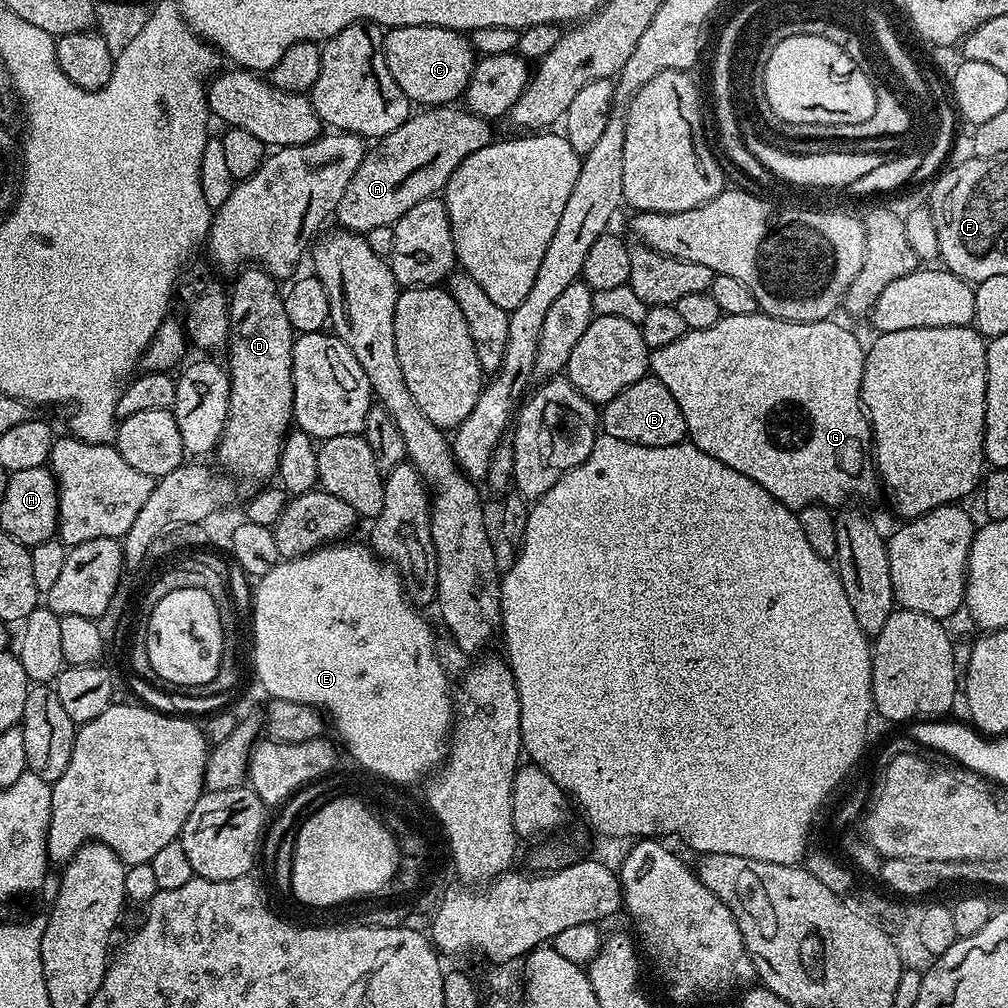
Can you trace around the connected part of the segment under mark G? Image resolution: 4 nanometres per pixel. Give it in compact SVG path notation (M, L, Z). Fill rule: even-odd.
M757 314L755 316L721 315L714 326L706 330L689 330L678 342L670 342L670 346L655 349L650 356L650 372L657 380L674 394L674 402L678 402L678 410L682 410L682 418L686 418L688 427L687 439L698 450L718 458L730 470L738 470L738 474L746 474L762 490L766 490L778 502L787 508L799 510L811 504L825 504L830 509L844 506L847 500L856 500L859 496L868 496L878 488L878 473L874 459L872 443L872 425L860 403L860 374L864 367L866 355L865 345L848 328L835 324L835 319L818 322L790 322L779 320L773 316Z

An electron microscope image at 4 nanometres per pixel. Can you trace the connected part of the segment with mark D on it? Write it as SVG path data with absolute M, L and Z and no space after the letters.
M245 266L235 273L232 288L230 284L230 303L228 306L228 343L226 345L226 353L228 352L228 364L226 363L226 371L228 381L230 382L230 410L226 418L226 426L220 435L220 442L214 449L214 456L220 459L219 467L221 469L229 468L232 472L241 472L248 480L264 480L260 482L268 482L268 480L277 475L280 467L280 451L284 445L284 437L288 435L293 427L292 403L294 402L294 378L292 377L292 341L294 333L290 326L290 318L286 318L286 306L282 295L281 285L275 276L271 276L265 268L259 266Z

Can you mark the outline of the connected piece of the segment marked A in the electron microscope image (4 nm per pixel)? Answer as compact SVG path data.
M428 106L409 115L398 130L379 137L377 148L369 147L362 166L346 185L346 194L334 213L341 229L367 234L374 226L395 225L406 210L431 196L439 197L458 166L474 150L493 143L491 119L469 112L464 106Z

